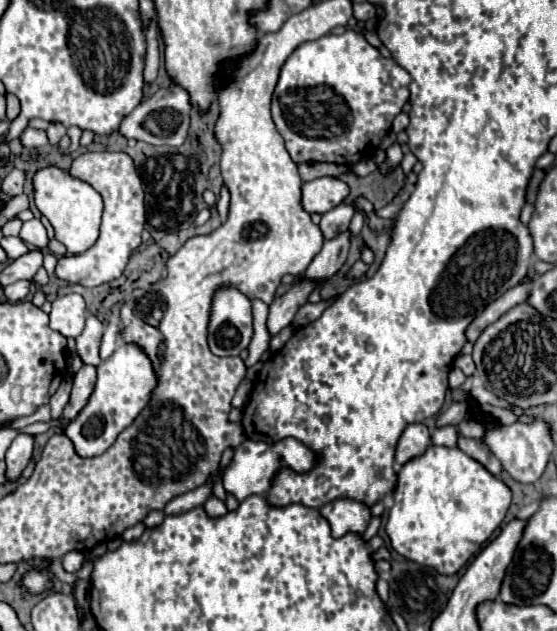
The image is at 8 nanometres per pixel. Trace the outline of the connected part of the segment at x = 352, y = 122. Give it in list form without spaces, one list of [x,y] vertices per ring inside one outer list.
[[[347,30],[339,36],[327,34],[317,40],[303,42],[281,68],[281,76],[271,100],[271,114],[277,132],[285,140],[285,148],[295,164],[303,162],[335,162],[353,166],[379,150],[381,140],[391,132],[393,118],[403,110],[409,98],[409,76],[393,58],[383,58],[363,34]]]

